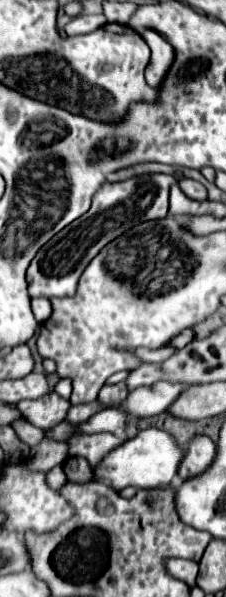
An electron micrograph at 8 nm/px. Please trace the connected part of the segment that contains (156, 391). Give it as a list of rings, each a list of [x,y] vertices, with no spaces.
[[[159,380],[151,386],[143,386],[139,390],[133,390],[127,400],[121,404],[127,414],[137,414],[137,416],[157,416],[165,412],[181,392],[191,388],[187,382],[169,382],[169,380]]]

